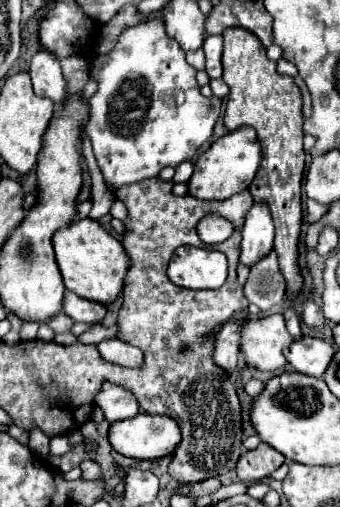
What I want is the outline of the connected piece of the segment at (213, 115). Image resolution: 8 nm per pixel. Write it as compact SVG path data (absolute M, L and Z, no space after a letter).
M149 19L135 27L127 27L119 35L113 51L93 59L91 77L97 81L97 93L89 99L85 133L93 143L93 153L107 187L115 191L123 185L157 177L163 167L177 167L181 161L193 159L195 151L213 135L221 101L207 99L199 93L195 69L185 61L185 51L165 33L165 23L161 19Z

